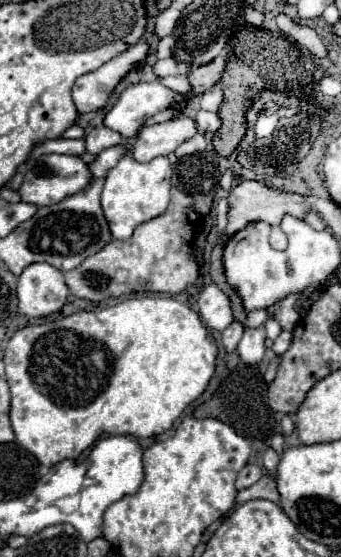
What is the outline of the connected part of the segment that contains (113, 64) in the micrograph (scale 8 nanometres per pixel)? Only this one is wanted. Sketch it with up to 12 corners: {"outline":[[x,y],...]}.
{"outline":[[136,43],[100,69],[76,79],[80,113],[104,109],[116,85],[146,63]]}

